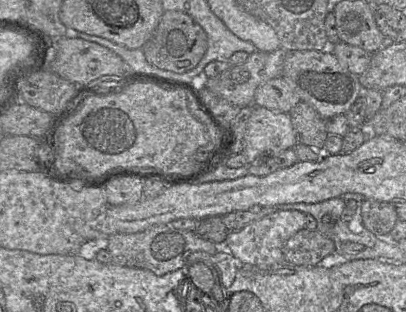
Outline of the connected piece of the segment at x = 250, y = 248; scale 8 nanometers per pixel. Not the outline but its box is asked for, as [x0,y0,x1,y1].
[226,210,306,266]

